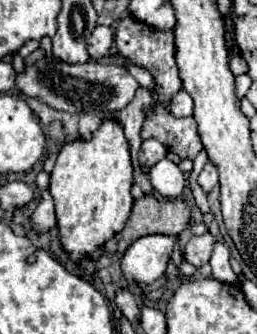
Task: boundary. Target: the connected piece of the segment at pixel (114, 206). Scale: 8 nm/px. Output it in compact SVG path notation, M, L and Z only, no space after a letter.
M104 120L90 140L74 140L62 146L50 174L50 194L56 206L58 238L72 262L90 258L124 228L132 210L132 162L122 126Z

